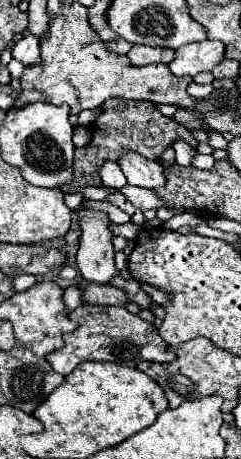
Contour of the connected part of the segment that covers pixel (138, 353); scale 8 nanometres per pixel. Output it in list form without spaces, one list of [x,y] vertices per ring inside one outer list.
[[[83,303],[69,313],[69,319],[77,321],[77,329],[65,335],[65,347],[47,355],[53,371],[69,375],[83,361],[113,361],[127,367],[137,367],[141,361],[167,363],[175,361],[173,353],[167,353],[167,343],[155,331],[155,327],[143,321],[139,315],[129,313],[125,307],[105,307]]]

